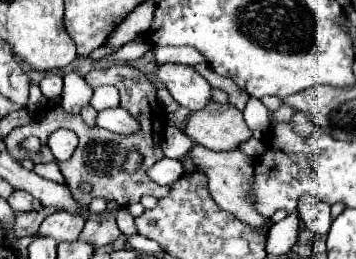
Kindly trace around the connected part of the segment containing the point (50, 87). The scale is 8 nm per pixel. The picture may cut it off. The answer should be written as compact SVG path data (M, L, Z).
M46 73L46 77L40 81L40 87L48 99L54 99L62 93L62 77L58 73Z

